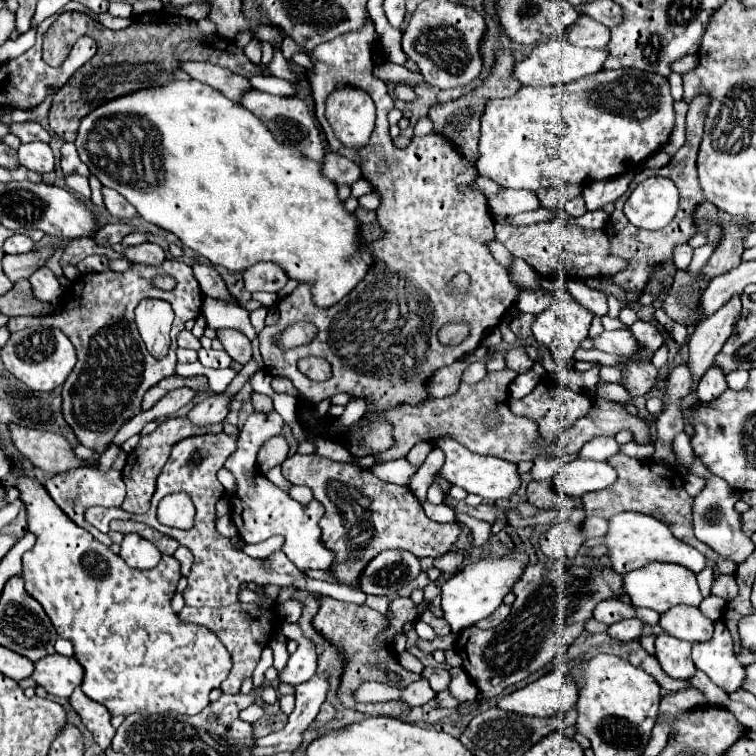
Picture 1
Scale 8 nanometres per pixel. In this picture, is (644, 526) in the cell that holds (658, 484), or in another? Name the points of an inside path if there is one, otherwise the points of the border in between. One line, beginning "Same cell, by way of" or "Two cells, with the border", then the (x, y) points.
Two cells, with the border (608, 520), (624, 512), (637, 512), (655, 517), (656, 520), (663, 521), (665, 525), (668, 525), (668, 528), (671, 529), (677, 539), (695, 548)

